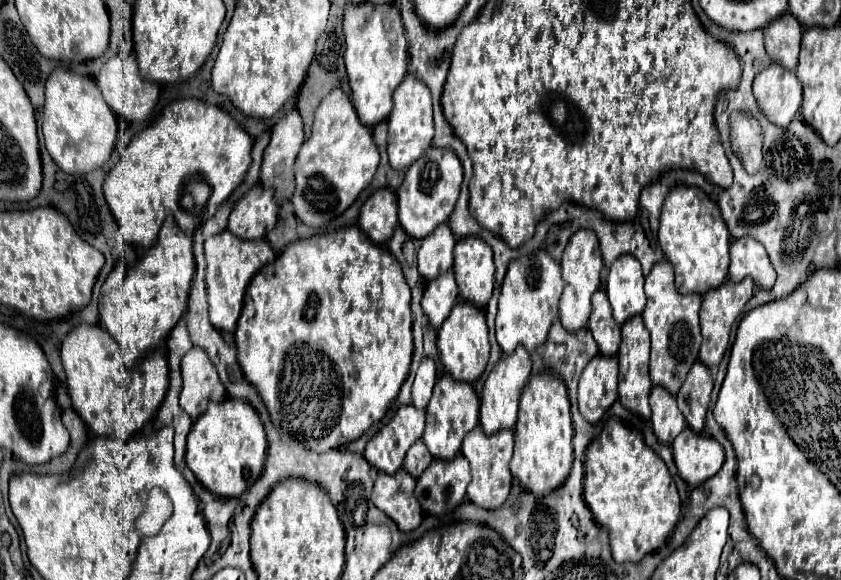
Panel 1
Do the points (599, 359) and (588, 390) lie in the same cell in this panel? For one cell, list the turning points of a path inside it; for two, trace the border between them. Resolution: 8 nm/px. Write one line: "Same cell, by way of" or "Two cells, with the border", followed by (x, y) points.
Same cell, by way of (590, 371)

